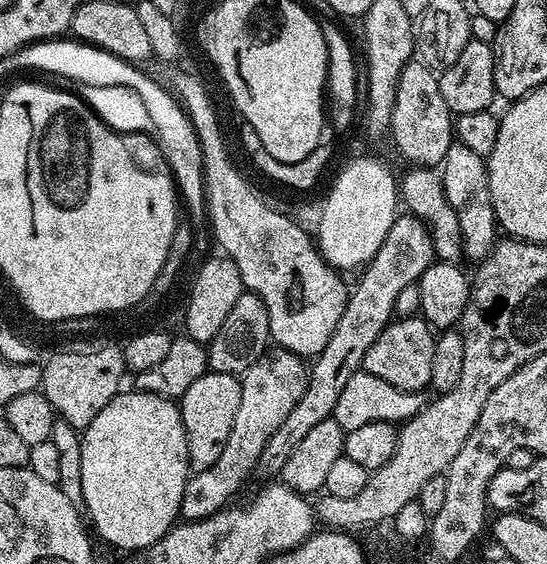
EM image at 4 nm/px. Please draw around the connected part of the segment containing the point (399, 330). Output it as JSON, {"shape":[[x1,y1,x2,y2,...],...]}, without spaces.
{"shape":[[422,315,392,319,385,330,377,334,377,342,373,342,369,350,365,350,362,371,373,374,373,378,389,382,389,386,397,386,397,390,423,392,433,378,435,338,436,333]]}

